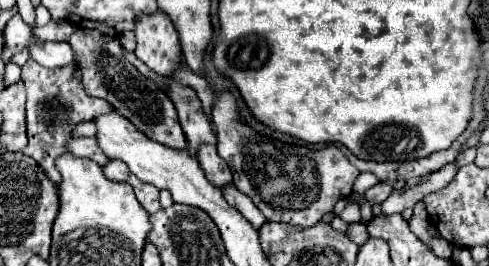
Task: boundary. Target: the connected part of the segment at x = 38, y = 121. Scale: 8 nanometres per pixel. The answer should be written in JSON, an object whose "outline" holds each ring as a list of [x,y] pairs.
{"outline":[[[28,61],[22,67],[22,81],[26,85],[26,125],[28,125],[28,147],[26,155],[38,161],[38,165],[48,173],[48,179],[54,183],[62,181],[54,161],[68,153],[68,141],[78,123],[92,121],[98,115],[106,115],[112,111],[112,105],[104,99],[88,97],[82,87],[82,71],[76,67],[62,69],[46,69],[36,61]]]}

